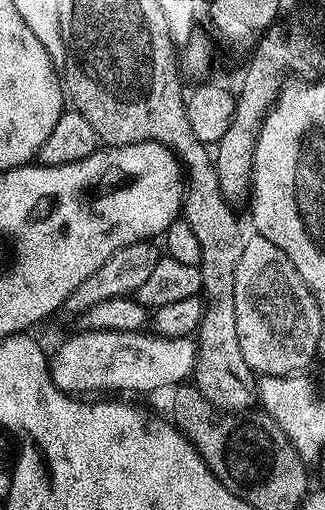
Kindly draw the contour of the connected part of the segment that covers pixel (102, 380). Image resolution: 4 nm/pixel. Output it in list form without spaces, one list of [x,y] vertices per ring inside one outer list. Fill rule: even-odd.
[[[83,328],[82,333],[74,333],[58,350],[55,351],[54,357],[49,358],[48,368],[50,370],[50,379],[53,381],[57,389],[61,389],[63,393],[67,395],[106,395],[109,389],[115,389],[115,394],[118,395],[130,395],[126,393],[154,393],[157,389],[167,387],[173,387],[181,385],[193,374],[194,371],[194,360],[198,354],[198,347],[193,336],[188,337],[159,337],[157,333],[153,331],[139,331],[133,333],[132,331],[110,331],[104,329],[87,329]]]

